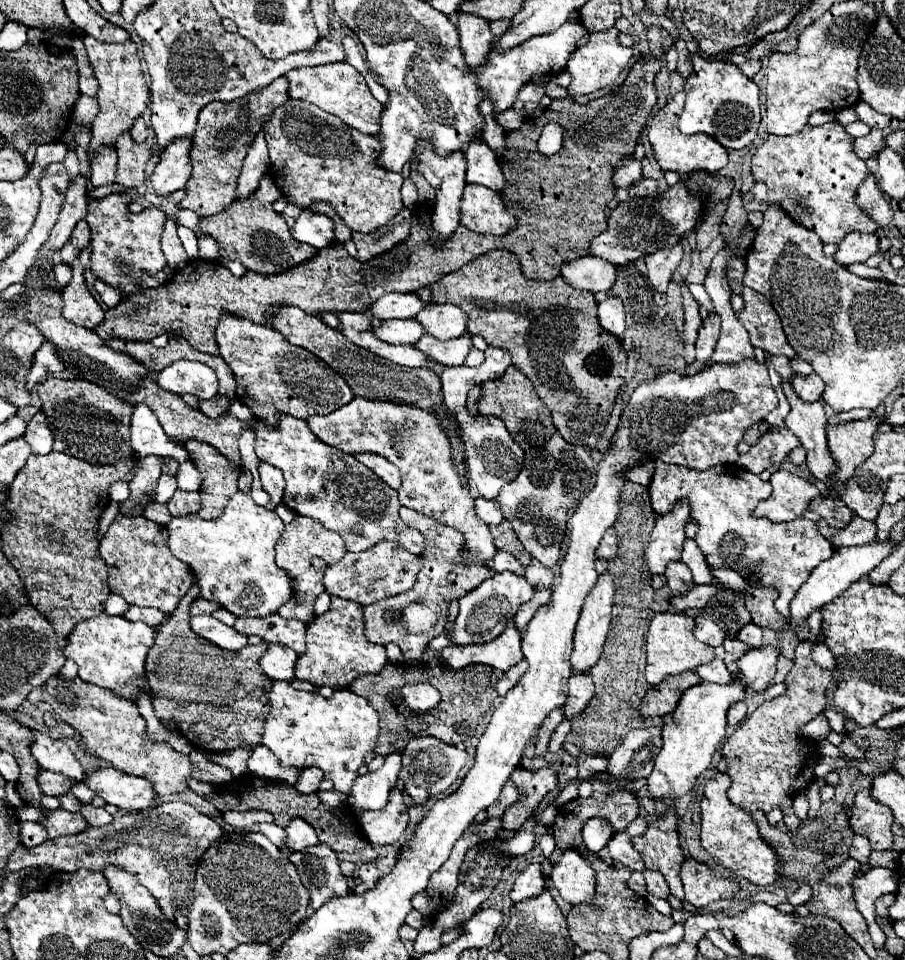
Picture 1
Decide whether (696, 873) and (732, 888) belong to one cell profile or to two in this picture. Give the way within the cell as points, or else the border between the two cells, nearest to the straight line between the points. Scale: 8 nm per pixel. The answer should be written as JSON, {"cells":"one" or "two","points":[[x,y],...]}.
{"cells":"one","points":[[714,881]]}

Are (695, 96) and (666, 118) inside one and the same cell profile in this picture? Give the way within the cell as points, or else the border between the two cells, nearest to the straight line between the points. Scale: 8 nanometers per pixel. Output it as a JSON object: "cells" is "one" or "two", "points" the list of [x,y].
{"cells":"two","points":[[683,111],[678,122],[678,128],[682,134],[707,134],[709,137],[717,140],[729,152]]}

